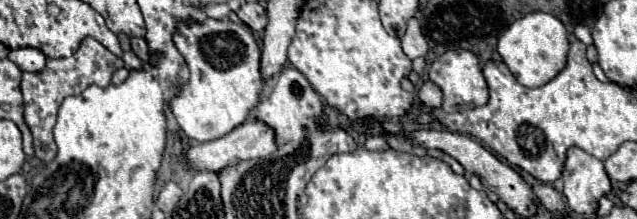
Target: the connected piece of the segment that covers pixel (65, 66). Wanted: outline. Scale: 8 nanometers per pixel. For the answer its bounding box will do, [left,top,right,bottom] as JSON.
[21,37,121,163]

